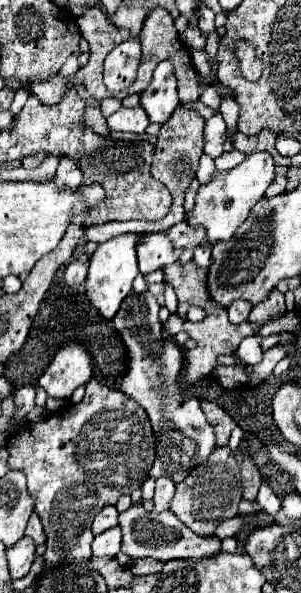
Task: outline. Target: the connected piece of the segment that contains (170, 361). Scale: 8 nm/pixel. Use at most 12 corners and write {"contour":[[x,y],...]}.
{"contour":[[131,292],[113,324],[129,368],[121,390],[157,440],[149,476],[181,482],[217,448],[183,354],[163,342],[159,304]]}

